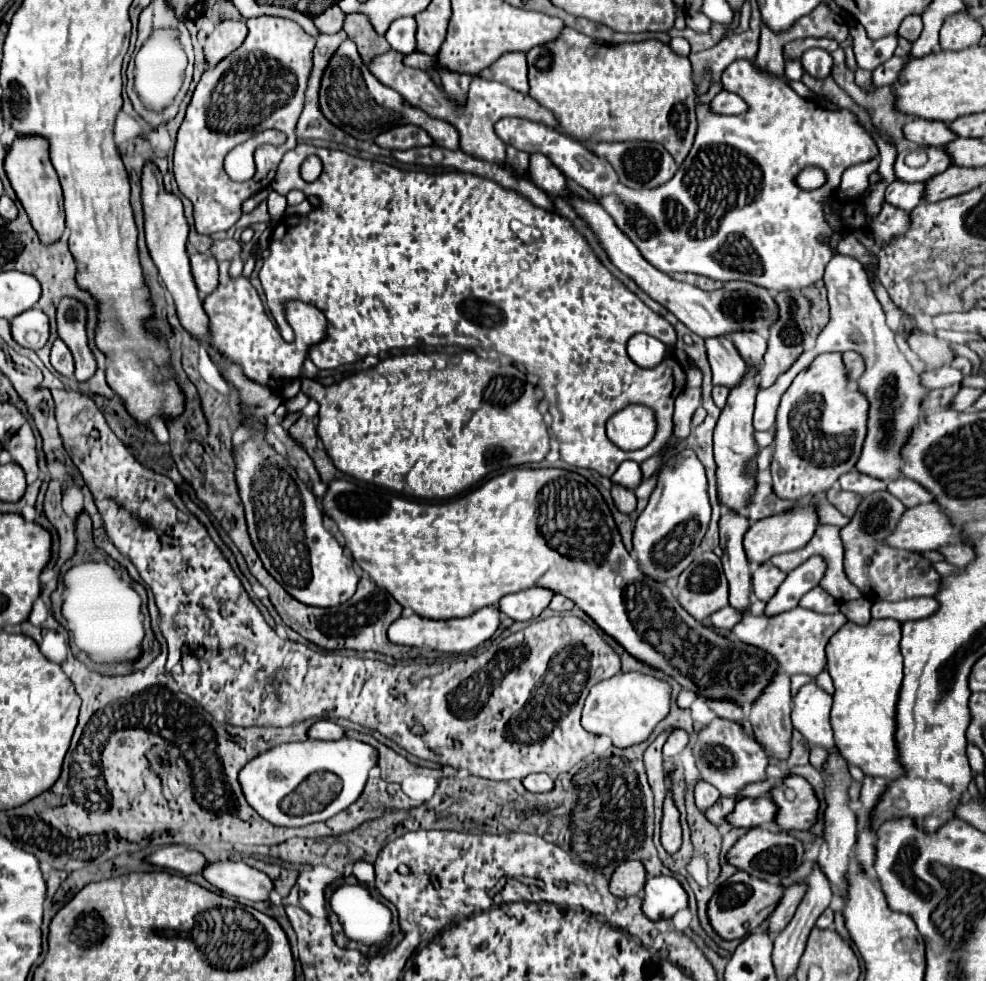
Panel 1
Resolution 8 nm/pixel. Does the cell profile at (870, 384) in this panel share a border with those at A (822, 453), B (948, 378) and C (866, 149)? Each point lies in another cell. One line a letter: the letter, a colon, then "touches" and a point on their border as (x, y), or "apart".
A: touches (866, 422)
B: touches (922, 383)
C: touches (826, 265)

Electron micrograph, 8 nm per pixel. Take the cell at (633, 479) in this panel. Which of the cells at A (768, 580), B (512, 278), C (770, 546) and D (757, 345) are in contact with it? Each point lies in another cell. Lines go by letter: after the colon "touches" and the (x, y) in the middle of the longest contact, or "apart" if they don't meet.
A: apart
B: touches (625, 462)
C: apart
D: apart

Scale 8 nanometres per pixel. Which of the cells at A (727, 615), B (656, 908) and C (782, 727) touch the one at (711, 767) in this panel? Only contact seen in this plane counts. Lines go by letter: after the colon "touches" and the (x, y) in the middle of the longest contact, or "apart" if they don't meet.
A: apart
B: apart
C: touches (759, 744)

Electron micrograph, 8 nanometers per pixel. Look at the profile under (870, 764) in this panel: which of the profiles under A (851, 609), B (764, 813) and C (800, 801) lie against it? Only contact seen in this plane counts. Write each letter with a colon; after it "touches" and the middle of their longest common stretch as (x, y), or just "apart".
A: touches (858, 624)
B: apart
C: apart

